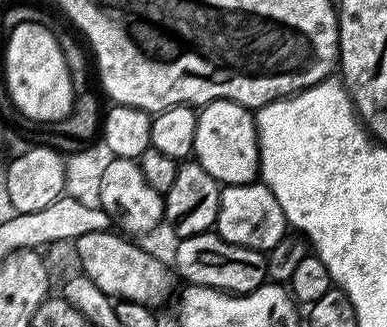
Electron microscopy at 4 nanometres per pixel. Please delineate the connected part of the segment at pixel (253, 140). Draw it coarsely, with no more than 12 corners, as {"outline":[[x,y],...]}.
{"outline":[[198,111],[194,161],[223,186],[259,178],[255,115]]}

